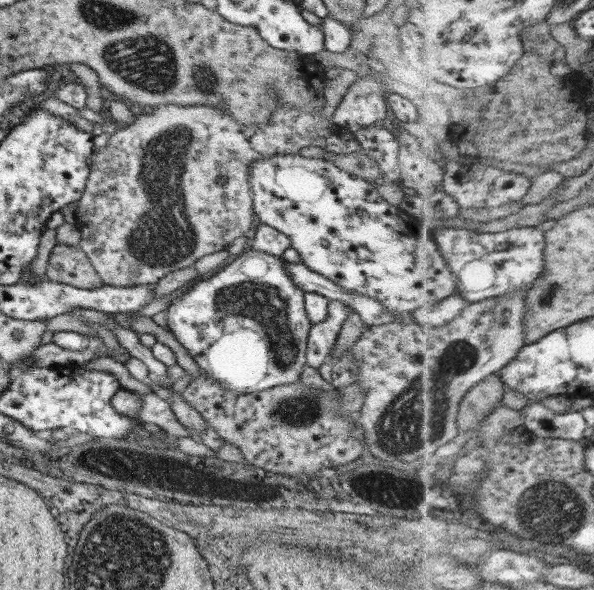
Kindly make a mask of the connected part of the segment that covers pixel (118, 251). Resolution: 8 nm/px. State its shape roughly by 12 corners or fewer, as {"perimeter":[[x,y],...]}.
{"perimeter":[[160,105],[93,149],[79,248],[155,284],[249,232],[251,164],[336,132]]}

